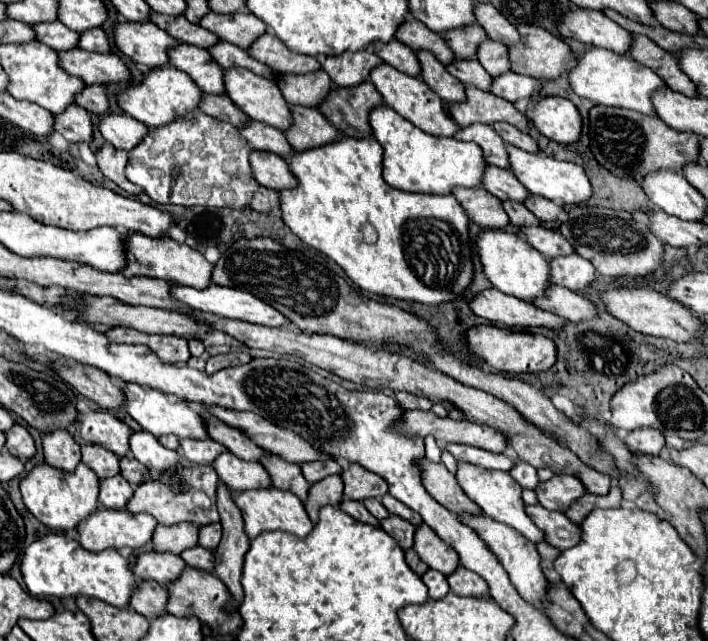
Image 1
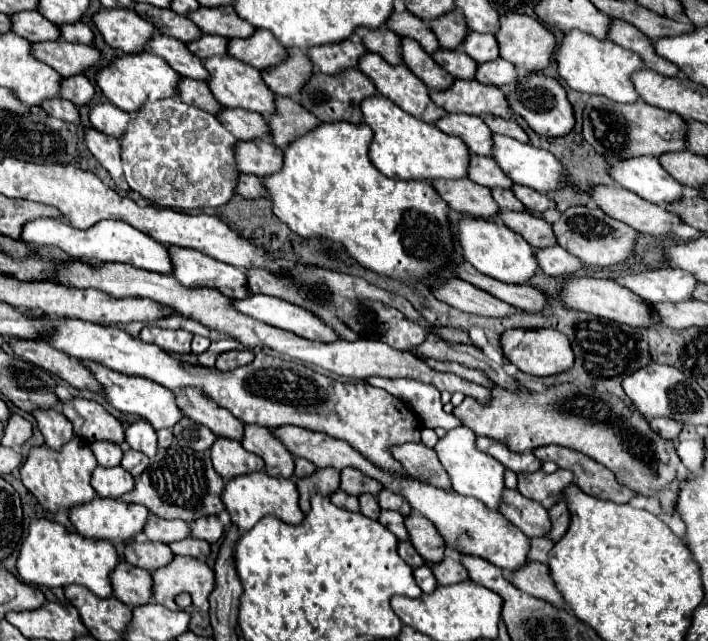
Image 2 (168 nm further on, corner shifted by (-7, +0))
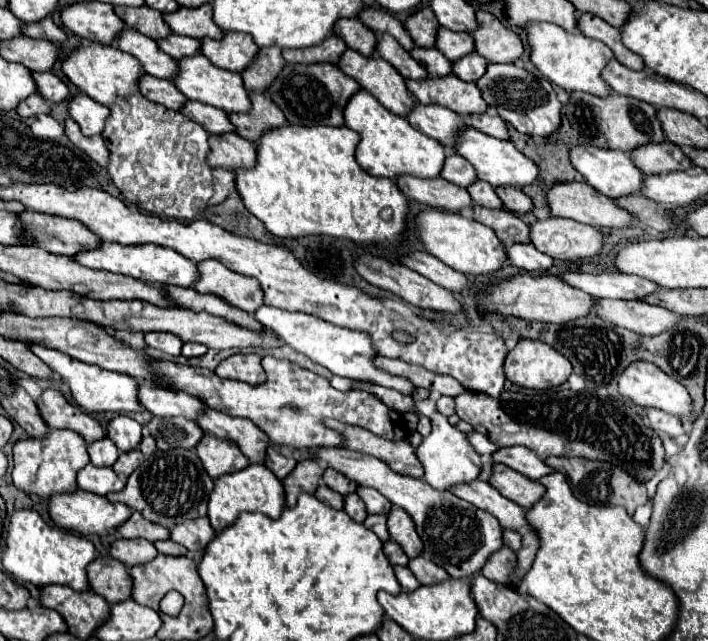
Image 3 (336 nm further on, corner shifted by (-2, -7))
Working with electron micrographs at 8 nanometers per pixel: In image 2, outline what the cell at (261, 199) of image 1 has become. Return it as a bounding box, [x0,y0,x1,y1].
[236,174,264,198]

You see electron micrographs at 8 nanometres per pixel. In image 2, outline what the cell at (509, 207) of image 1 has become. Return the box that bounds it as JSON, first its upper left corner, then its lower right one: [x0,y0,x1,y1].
[490,188,524,210]

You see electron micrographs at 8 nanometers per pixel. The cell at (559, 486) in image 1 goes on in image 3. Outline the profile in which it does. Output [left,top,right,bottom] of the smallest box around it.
[489,463,545,509]

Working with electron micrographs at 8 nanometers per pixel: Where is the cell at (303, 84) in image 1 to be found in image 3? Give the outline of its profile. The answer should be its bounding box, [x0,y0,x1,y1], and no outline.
[241,49,285,91]

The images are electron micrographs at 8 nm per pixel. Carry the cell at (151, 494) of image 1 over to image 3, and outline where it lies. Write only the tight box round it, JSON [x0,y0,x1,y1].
[109,449,213,527]

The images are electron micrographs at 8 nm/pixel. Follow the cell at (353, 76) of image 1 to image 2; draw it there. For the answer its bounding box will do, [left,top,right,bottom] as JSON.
[308,38,366,74]

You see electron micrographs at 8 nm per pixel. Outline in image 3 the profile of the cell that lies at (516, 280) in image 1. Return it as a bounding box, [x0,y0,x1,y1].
[419,209,507,275]

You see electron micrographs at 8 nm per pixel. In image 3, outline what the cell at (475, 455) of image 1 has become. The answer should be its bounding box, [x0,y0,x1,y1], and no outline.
[491,447,553,479]

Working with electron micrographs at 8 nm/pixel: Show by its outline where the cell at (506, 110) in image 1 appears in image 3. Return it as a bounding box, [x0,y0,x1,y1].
[407,75,487,115]

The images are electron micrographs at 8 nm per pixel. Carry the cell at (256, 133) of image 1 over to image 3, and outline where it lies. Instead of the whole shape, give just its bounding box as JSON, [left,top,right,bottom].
[181,101,235,135]

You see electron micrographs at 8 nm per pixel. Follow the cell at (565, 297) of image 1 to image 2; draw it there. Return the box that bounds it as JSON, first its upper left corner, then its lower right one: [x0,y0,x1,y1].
[454,262,546,312]

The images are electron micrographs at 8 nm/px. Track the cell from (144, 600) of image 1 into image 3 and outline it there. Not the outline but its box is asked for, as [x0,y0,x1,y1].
[89,555,133,605]

